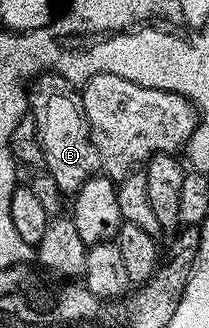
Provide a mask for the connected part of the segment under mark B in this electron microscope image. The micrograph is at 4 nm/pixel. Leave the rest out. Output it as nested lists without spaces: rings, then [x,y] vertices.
[[[47,72],[28,85],[27,104],[37,124],[38,140],[45,159],[44,171],[55,178],[61,192],[75,194],[83,182],[98,175],[103,168],[101,155],[95,150],[95,142],[89,133],[80,91],[57,73]]]

